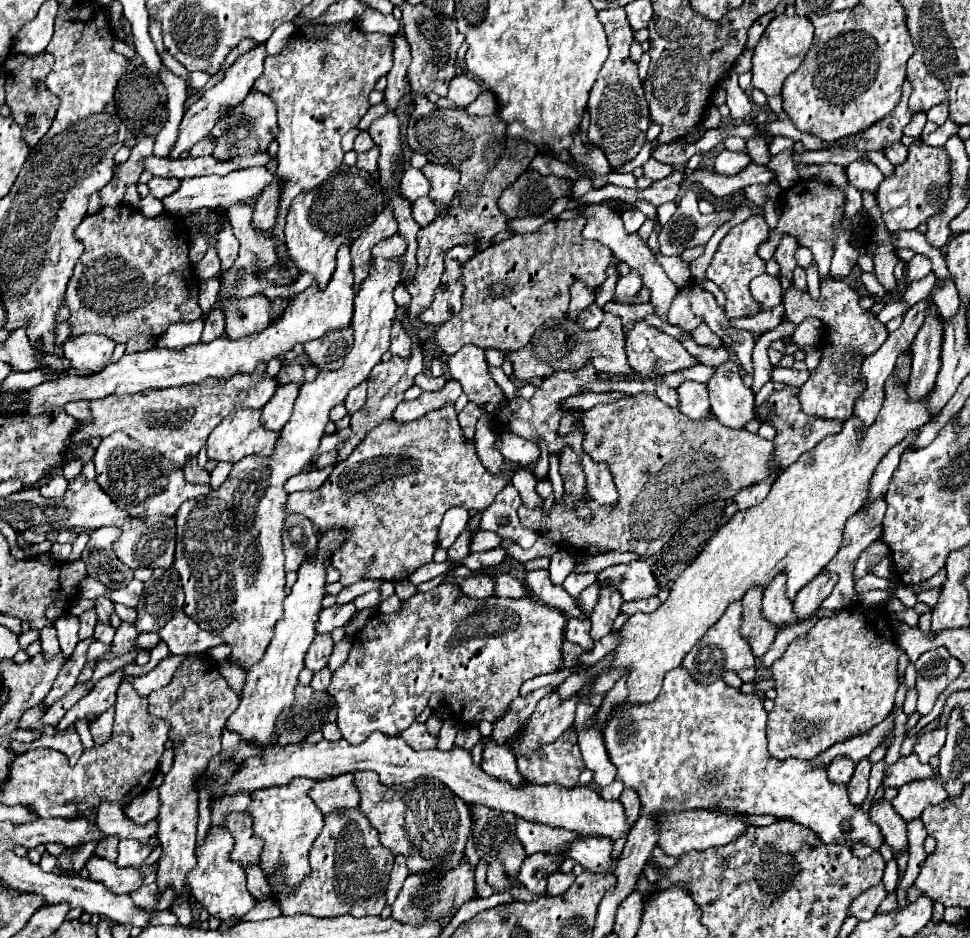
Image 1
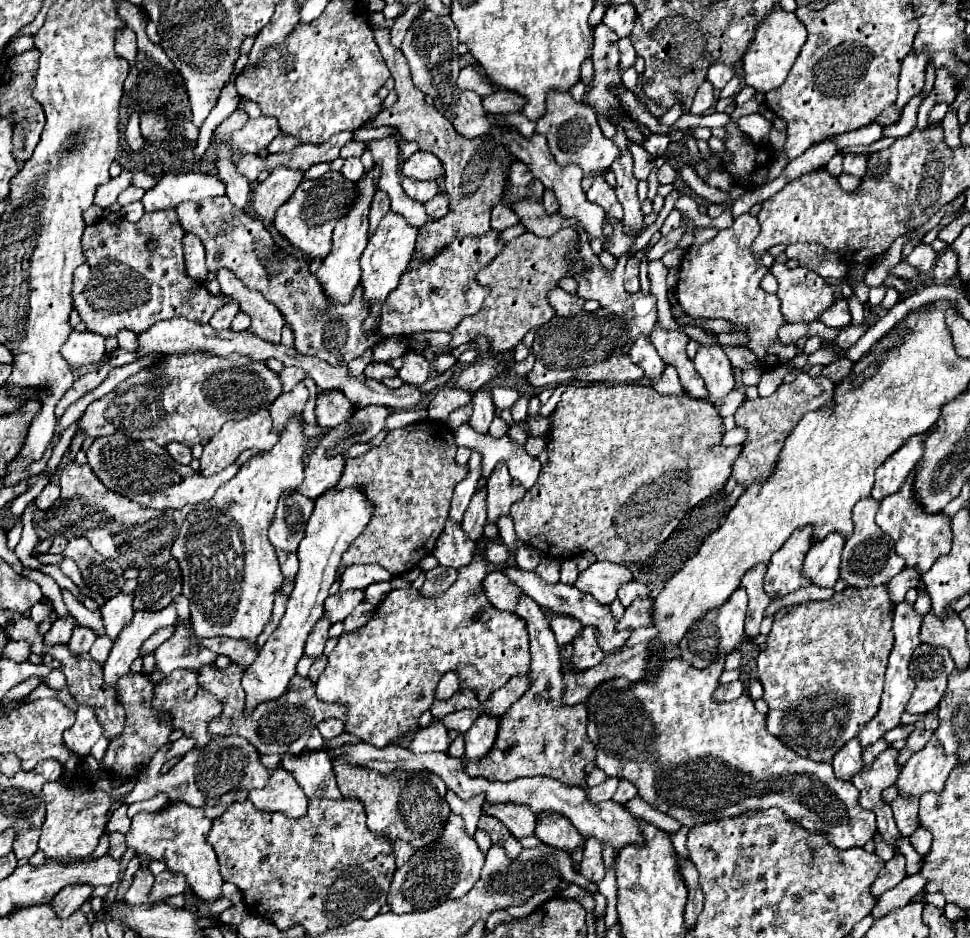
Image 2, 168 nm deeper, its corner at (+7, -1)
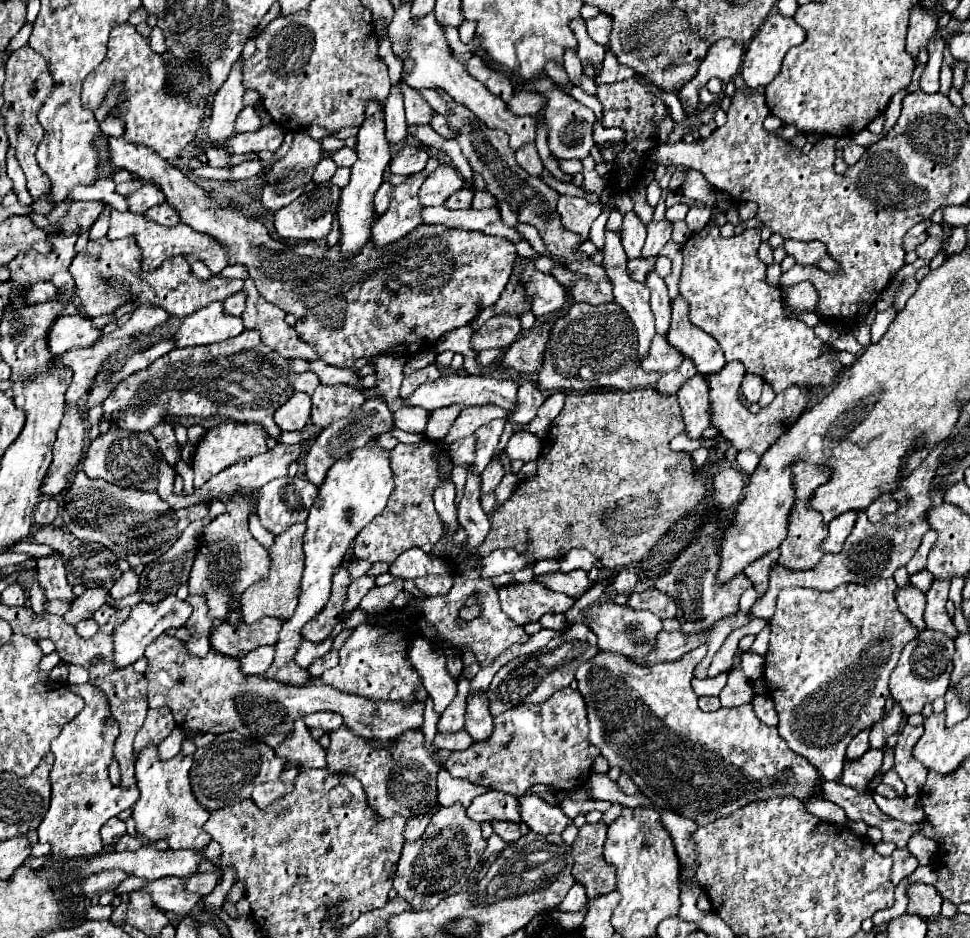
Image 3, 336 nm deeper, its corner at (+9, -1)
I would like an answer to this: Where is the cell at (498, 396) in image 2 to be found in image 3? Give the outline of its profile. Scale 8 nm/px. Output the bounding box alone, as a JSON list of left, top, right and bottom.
[306,399,394,487]

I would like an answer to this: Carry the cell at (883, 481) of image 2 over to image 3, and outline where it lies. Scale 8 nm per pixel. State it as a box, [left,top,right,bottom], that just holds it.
[864,493,898,523]

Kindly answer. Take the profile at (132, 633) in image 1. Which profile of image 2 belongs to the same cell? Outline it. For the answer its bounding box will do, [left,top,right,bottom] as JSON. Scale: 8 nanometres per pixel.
[100,593,132,641]

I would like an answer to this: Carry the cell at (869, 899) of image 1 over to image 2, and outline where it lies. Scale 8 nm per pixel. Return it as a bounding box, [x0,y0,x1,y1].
[872,855,906,897]

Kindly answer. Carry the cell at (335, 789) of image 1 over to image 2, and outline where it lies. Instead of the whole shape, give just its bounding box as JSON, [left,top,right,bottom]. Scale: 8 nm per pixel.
[282,751,340,799]

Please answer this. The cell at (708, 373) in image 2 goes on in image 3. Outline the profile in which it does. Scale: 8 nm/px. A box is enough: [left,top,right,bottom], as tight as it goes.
[668,295,726,375]

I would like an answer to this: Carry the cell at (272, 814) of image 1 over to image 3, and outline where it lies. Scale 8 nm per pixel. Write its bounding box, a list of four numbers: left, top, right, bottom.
[252,769,296,807]

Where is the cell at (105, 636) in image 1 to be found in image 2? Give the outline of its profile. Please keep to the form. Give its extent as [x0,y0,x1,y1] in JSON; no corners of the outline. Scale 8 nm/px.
[60,589,104,635]

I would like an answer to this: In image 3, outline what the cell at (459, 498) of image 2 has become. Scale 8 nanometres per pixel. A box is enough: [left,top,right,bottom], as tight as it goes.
[474,419,508,473]

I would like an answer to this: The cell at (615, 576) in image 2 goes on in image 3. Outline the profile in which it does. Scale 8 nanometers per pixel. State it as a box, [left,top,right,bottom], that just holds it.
[534,569,594,597]

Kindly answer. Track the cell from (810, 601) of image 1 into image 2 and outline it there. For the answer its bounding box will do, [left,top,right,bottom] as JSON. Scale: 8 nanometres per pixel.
[802,533,844,587]

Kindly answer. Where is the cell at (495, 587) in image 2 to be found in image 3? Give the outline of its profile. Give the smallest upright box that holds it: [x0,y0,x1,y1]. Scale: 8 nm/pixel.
[498,581,576,625]

